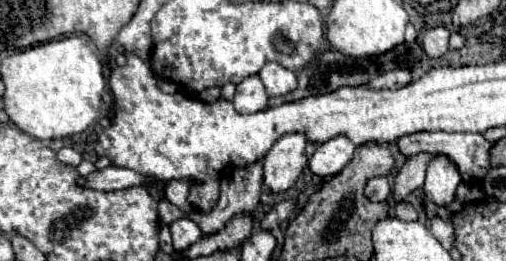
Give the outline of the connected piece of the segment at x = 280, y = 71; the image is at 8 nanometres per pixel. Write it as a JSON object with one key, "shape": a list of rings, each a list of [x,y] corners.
{"shape":[[[265,63],[259,71],[259,77],[267,89],[269,97],[279,97],[291,93],[297,87],[297,75],[279,63]]]}

